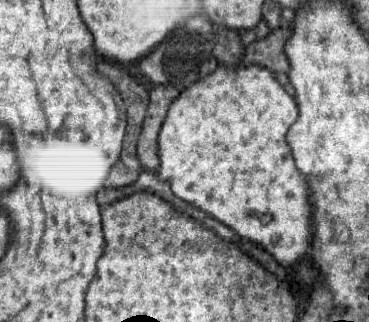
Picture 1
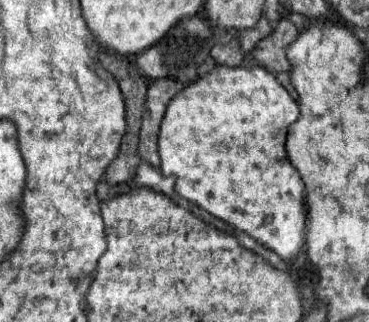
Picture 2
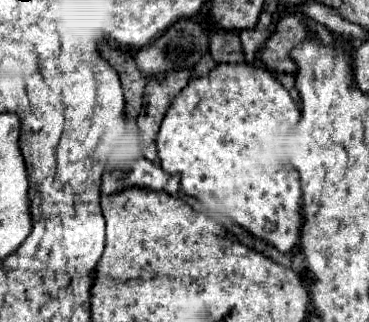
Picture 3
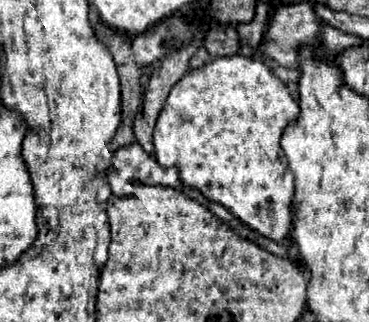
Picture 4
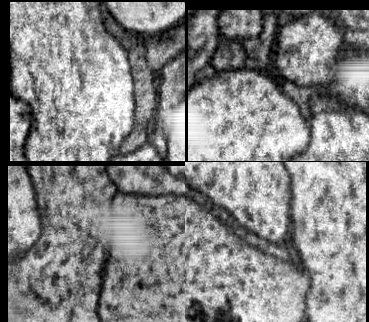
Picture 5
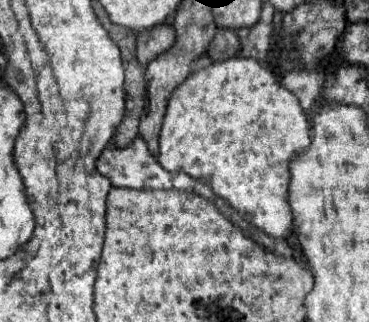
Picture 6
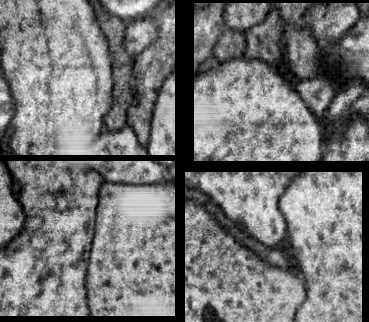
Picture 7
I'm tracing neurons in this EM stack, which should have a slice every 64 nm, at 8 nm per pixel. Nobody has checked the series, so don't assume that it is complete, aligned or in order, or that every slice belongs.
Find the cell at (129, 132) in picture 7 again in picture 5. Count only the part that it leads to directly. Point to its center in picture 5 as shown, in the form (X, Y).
(142, 173)

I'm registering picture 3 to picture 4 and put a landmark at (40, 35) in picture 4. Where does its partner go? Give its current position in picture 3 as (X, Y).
(35, 29)

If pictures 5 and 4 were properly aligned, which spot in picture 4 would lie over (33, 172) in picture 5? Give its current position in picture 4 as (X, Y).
(31, 173)

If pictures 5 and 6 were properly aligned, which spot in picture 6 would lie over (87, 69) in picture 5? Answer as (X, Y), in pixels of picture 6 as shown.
(78, 68)

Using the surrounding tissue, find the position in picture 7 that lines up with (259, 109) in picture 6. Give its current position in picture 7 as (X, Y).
(268, 111)

